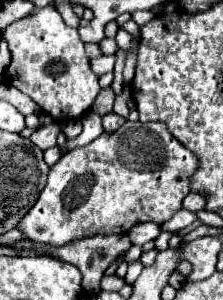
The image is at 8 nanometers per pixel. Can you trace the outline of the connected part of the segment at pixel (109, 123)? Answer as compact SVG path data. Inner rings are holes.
M110 111L110 113L106 113L106 115L102 117L102 125L104 125L104 131L106 131L106 133L116 131L124 121L126 121L126 119L120 117L120 115L116 115L114 111Z

